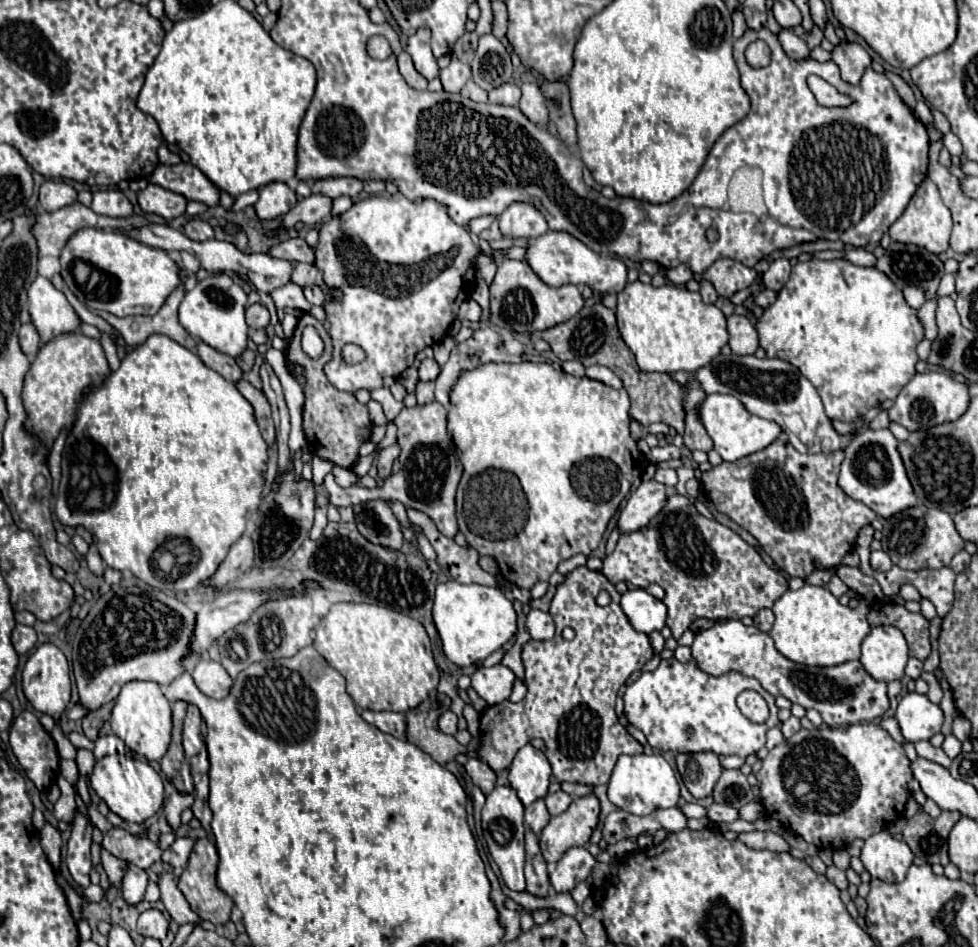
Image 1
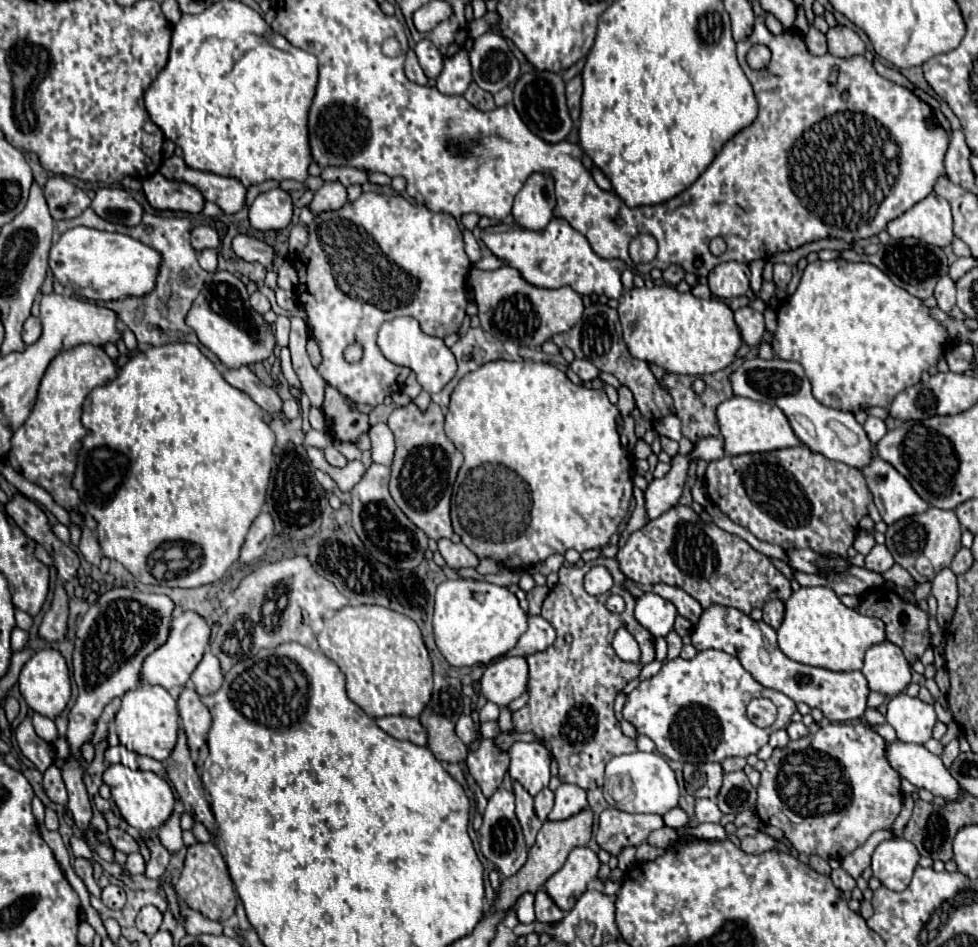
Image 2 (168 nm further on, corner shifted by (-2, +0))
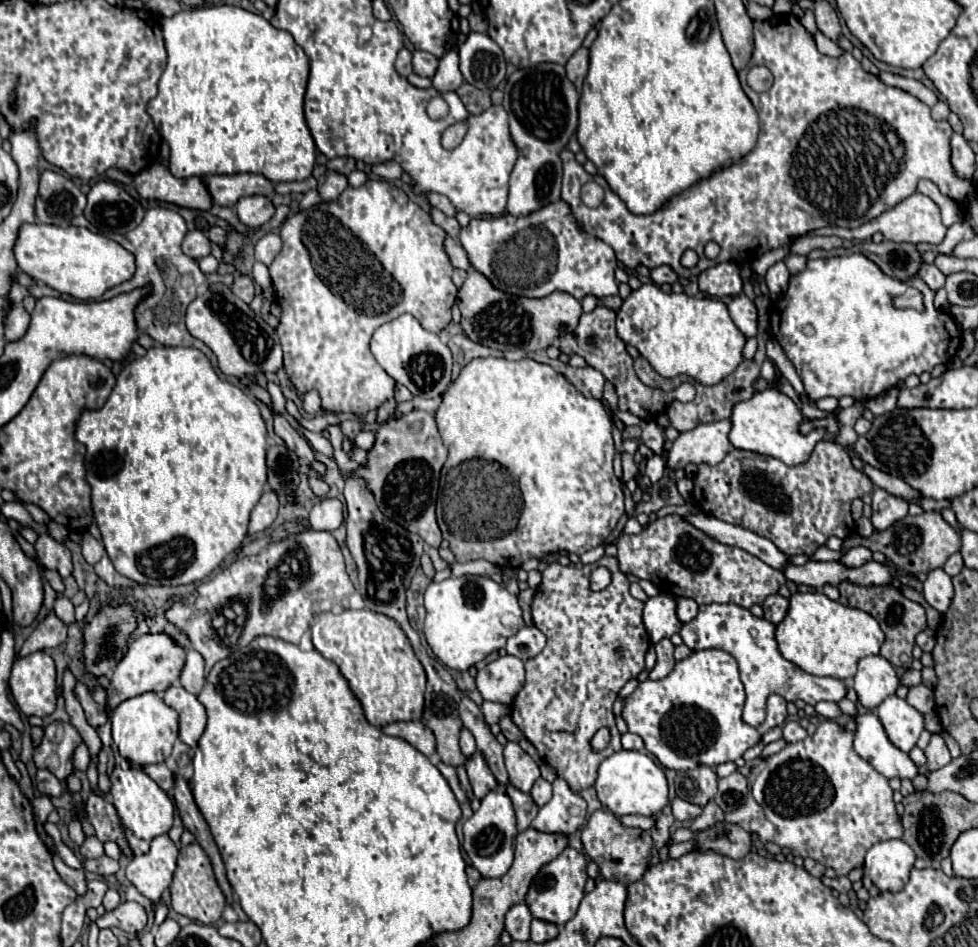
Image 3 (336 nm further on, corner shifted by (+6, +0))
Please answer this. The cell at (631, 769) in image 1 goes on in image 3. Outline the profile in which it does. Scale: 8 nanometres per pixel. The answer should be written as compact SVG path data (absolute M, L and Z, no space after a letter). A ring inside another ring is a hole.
M619 751L607 757L599 765L599 775L595 781L597 797L603 807L607 807L617 817L621 815L659 815L669 803L667 799L667 779L663 769L645 753L639 751Z

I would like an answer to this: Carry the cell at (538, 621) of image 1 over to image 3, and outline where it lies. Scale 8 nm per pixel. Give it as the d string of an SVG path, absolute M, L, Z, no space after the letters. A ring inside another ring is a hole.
M531 625L531 627L519 629L513 637L509 637L505 649L509 655L515 655L521 661L527 661L527 659L539 655L543 651L545 643L547 643L545 635L535 625Z

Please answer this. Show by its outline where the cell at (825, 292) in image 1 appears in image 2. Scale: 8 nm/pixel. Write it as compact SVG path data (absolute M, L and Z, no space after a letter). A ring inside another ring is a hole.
M835 259L835 261L813 261L807 265L807 269L803 271L803 277L801 277L801 283L797 287L797 291L789 297L789 301L785 301L783 305L783 315L777 315L779 317L779 323L777 323L777 331L773 333L773 349L775 353L781 357L781 359L787 359L787 361L797 361L803 369L805 369L805 375L809 377L811 381L811 387L813 387L813 397L827 405L827 407L833 407L833 409L841 409L841 411L853 411L857 407L873 407L873 405L879 405L879 407L889 407L889 401L905 391L907 387L919 383L921 379L921 373L927 371L929 367L937 365L939 359L945 355L945 349L949 347L951 339L949 339L949 333L947 329L935 321L931 317L931 311L929 307L923 305L921 299L909 295L905 289L899 289L879 267L871 265L871 263L851 263L851 261L845 261L845 259Z

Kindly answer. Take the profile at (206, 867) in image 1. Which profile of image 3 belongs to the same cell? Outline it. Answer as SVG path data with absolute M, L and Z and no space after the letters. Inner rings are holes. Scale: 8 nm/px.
M191 843L191 845L185 845L185 847L179 849L177 869L173 873L173 883L171 883L169 889L171 889L171 901L173 901L171 907L177 913L181 913L181 915L185 915L193 921L207 923L207 925L219 923L227 901L225 901L225 895L215 881L211 861L209 861L207 853L199 847L199 843Z

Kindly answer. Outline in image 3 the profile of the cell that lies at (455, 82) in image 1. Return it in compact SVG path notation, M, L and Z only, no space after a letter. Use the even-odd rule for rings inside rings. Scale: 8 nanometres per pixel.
M451 49L439 59L437 73L433 75L433 87L439 93L447 93L447 91L455 91L461 83L463 83L463 75L459 71L459 55L455 49Z

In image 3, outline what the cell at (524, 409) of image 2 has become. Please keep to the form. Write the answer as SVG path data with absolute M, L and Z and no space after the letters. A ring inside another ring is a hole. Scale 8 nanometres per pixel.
M504 351L504 356L473 359L465 365L459 377L449 385L443 393L443 403L437 409L437 427L445 447L449 449L449 457L441 471L441 497L439 497L439 527L443 531L443 539L449 541L451 551L455 553L459 563L485 559L499 567L517 567L527 559L541 557L549 551L567 549L569 553L583 555L585 551L603 545L609 533L615 529L619 517L625 513L625 495L621 491L621 483L613 473L613 435L611 435L611 421L603 407L603 403L595 397L585 397L579 393L561 373L553 367L543 365L530 359L523 351Z

